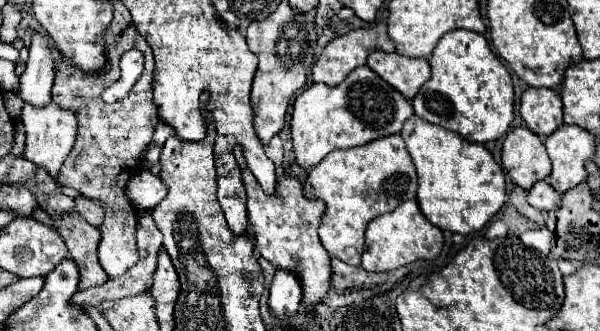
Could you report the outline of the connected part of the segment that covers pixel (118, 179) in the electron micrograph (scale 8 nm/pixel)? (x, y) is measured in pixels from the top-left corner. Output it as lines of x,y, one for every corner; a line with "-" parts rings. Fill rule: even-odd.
132,24
124,28
124,32
114,40
112,46
106,46
104,56
106,56
106,66
100,70
100,74
80,72
70,60
64,60
64,56
60,56
60,60
56,62
52,100
60,104
62,108
72,110
78,118
78,136
76,136
72,152
68,154
68,158
64,160
60,168
58,184
76,188
86,198
96,198
104,202
106,216
100,226
102,242
100,242
98,252
100,252
100,264
106,270
108,278
116,278
128,272
128,268
132,268
136,260
140,258
138,248
136,248
138,212
126,196
126,184
134,174
140,172
144,150
148,148
152,140
158,114
156,114
156,104
152,98
154,56
146,40
134,30
-
130,48
136,48
144,54
144,72
138,78
138,82
132,86
128,96
124,96
122,100
114,104
106,104
100,98
100,94
110,82
114,82
120,76
118,60

